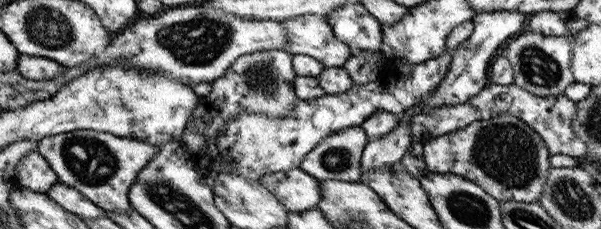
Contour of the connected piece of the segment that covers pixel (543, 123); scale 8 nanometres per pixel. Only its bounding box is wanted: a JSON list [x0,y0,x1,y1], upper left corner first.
[468,83,585,160]

